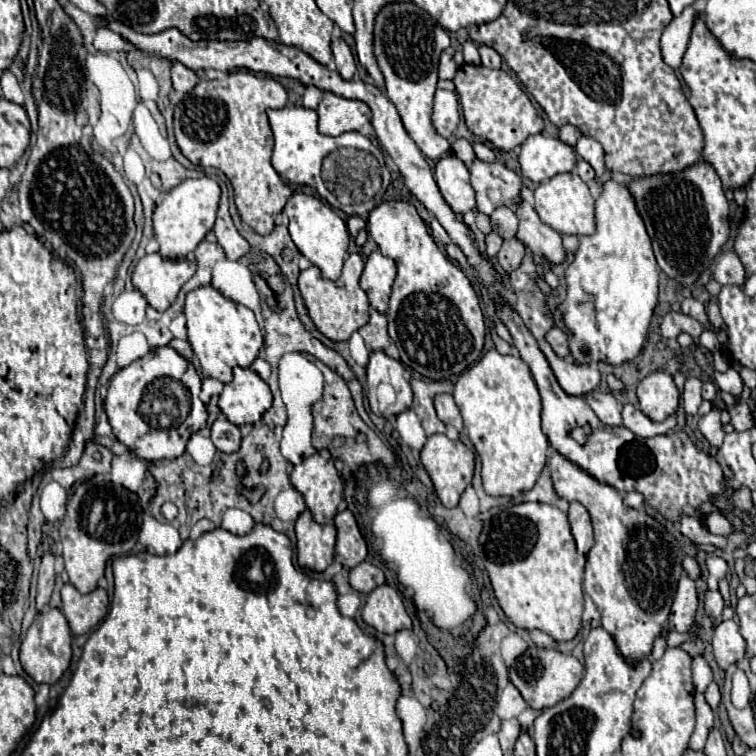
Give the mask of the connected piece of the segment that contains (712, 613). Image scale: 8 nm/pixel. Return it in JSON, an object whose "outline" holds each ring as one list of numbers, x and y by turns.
{"outline":[[707,589,705,591,705,599,703,599,703,607,705,607,705,613,711,617,711,619,717,619,721,617,721,611,723,611,723,597,719,591,711,591]]}

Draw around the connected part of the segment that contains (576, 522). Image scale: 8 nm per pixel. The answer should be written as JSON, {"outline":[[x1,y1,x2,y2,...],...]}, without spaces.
{"outline":[[569,503,567,517,569,517,569,525,577,543,577,551,581,555,587,555,587,551,593,545,593,527,591,527,591,517,587,509,581,503]]}

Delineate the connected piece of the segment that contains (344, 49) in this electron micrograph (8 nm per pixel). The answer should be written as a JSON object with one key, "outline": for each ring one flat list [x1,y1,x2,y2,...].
{"outline":[[335,37,331,41,331,49,333,49,333,55,335,55,339,75,343,79,353,79,353,73,357,71,357,67,355,67,355,59,353,59,353,53,351,53,349,45,341,37]]}

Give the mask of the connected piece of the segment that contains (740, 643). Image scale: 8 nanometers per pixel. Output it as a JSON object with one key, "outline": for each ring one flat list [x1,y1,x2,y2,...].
{"outline":[[725,619,717,625,715,635,713,635,713,651,715,651,715,659,721,669,727,669,729,665,745,657,747,653,745,639,739,633,735,619]]}

